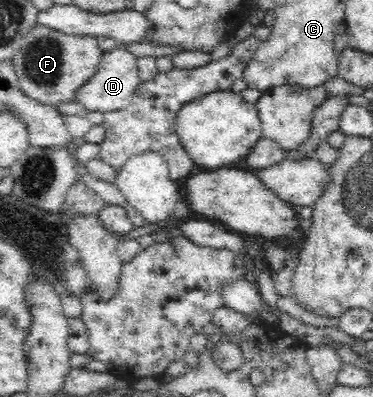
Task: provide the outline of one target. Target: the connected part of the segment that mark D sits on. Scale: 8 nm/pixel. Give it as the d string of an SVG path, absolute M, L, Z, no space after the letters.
M118 45L104 52L97 66L97 71L76 93L76 101L83 104L87 112L110 112L126 108L137 96L136 90L141 83L137 58L126 48Z

